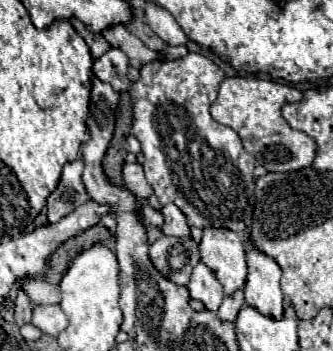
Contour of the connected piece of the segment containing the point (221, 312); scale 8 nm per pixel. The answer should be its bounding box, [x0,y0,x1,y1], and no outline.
[217,290,245,322]

